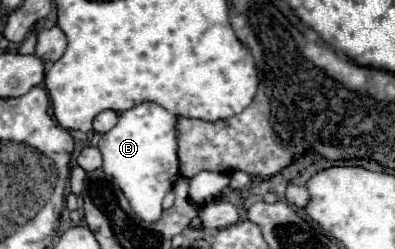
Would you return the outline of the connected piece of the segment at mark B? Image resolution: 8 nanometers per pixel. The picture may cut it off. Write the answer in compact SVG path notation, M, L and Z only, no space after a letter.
M144 101L120 113L118 123L98 141L98 149L104 159L102 171L114 177L114 181L130 201L132 211L148 223L160 219L162 199L180 177L176 121L176 115L168 113L158 103Z

